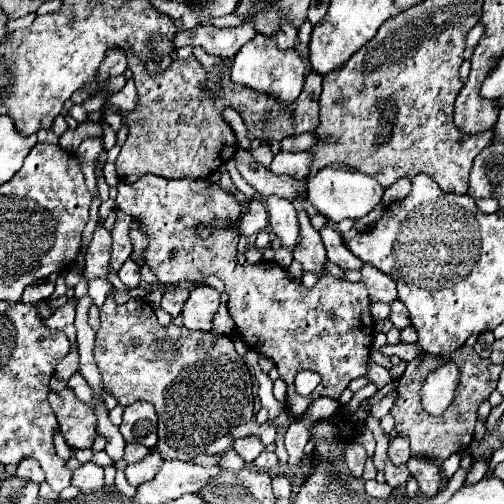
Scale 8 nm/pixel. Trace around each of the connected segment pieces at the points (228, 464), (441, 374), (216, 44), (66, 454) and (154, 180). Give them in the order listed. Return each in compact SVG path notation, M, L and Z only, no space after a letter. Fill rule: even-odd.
M229 448L227 452L221 454L219 466L221 466L221 468L231 468L231 470L241 470L241 468L245 466L245 462L237 456L237 452L235 452L233 448Z
M453 364L437 368L433 374L429 374L429 378L421 388L423 408L431 416L441 416L453 400L457 384L459 384L459 370Z
M247 20L237 28L215 28L215 26L199 26L193 30L183 30L175 36L175 46L201 46L209 54L219 58L233 58L243 44L253 40L257 30L253 22Z
M57 429L55 433L58 433L54 435L53 439L56 454L64 461L67 461L74 456L74 450L67 446L59 429Z
M147 174L133 184L119 182L117 190L119 190L115 198L117 208L129 214L133 220L141 220L141 228L145 228L145 236L149 236L149 248L145 248L143 256L145 264L157 274L159 282L163 284L177 284L185 280L203 282L211 274L219 276L219 280L225 284L225 292L229 294L227 308L241 340L257 354L271 358L279 368L281 380L287 384L287 400L285 400L287 414L291 414L293 418L305 418L307 408L317 398L323 396L339 402L339 396L353 378L367 376L367 356L369 356L369 344L373 340L373 320L369 312L369 296L361 282L337 280L331 274L327 274L319 278L315 288L307 290L303 284L293 284L287 278L285 268L281 268L277 262L237 264L235 260L237 234L233 228L225 228L225 218L239 216L239 202L221 188L209 188L209 180L167 180L161 176ZM199 222L215 226L211 238L201 240L195 234L195 226ZM301 370L313 370L321 376L321 384L307 398L295 394L293 388L293 378Z

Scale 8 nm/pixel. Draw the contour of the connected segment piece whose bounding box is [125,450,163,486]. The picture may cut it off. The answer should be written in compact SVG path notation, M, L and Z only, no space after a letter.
M151 450L151 454L149 454L145 460L137 462L137 464L129 464L129 466L125 468L127 482L129 482L131 486L139 486L139 484L143 484L143 482L153 480L153 476L159 472L159 466L161 466L161 464L163 464L163 460L161 460L159 452L157 452L157 450Z

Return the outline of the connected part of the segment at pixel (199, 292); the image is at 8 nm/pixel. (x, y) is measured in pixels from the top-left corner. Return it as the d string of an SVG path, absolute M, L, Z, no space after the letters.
M199 286L191 292L183 306L183 326L187 330L209 332L213 328L215 312L219 310L219 292L211 286Z

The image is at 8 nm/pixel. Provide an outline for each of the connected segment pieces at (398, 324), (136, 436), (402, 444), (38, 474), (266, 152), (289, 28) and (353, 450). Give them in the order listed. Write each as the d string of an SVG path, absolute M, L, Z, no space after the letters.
M397 300L397 302L393 302L393 304L391 304L391 322L393 322L393 326L395 326L395 328L399 328L399 330L403 330L403 328L411 326L409 312L407 312L405 304L401 304L401 300Z
M135 402L123 410L123 424L119 426L127 442L137 442L147 448L157 444L157 414L153 404Z
M397 436L391 444L389 444L389 460L395 464L395 466L401 466L401 464L407 464L407 460L411 458L411 452L409 452L409 440Z
M25 458L25 460L19 464L17 476L23 476L23 478L27 478L27 480L31 480L31 482L37 482L37 484L41 484L41 482L45 480L45 474L41 472L39 462L33 460L33 458Z
M259 146L259 148L255 148L255 150L251 150L251 154L253 154L253 158L259 162L259 164L263 164L263 166L269 166L271 164L271 160L273 160L273 154L271 154L271 148L269 146Z
M285 20L275 33L277 46L287 50L287 48L295 48L295 40L297 40L297 28L293 28L293 24L289 24L289 20Z
M349 442L347 444L345 462L347 462L349 470L355 474L356 478L362 478L366 459L366 450L359 442Z

